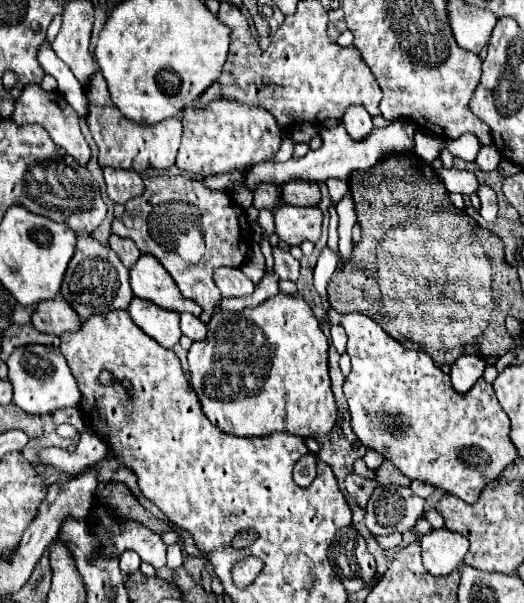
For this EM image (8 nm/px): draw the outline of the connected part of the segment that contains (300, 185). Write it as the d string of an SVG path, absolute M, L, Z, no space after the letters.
M292 180L282 186L282 200L292 206L314 206L320 202L320 188L314 182Z

